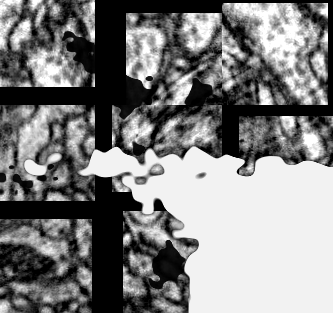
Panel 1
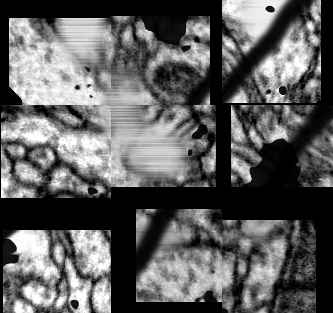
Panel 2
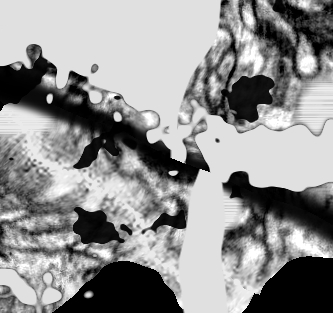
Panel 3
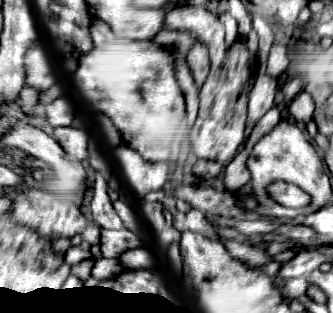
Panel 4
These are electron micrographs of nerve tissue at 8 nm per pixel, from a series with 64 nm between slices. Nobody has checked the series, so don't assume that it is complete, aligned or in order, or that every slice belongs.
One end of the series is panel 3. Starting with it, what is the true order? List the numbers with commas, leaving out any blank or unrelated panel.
3, 4, 1, 2

